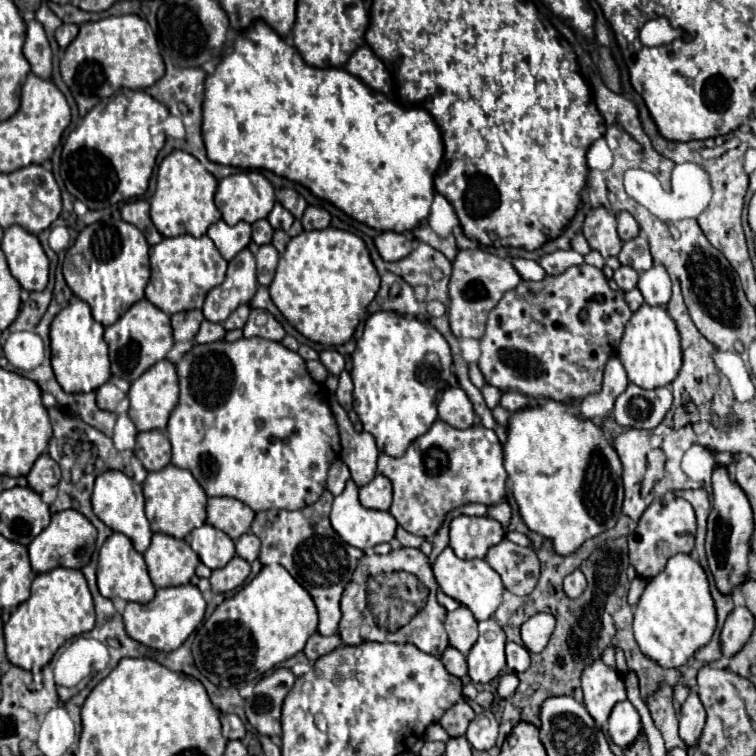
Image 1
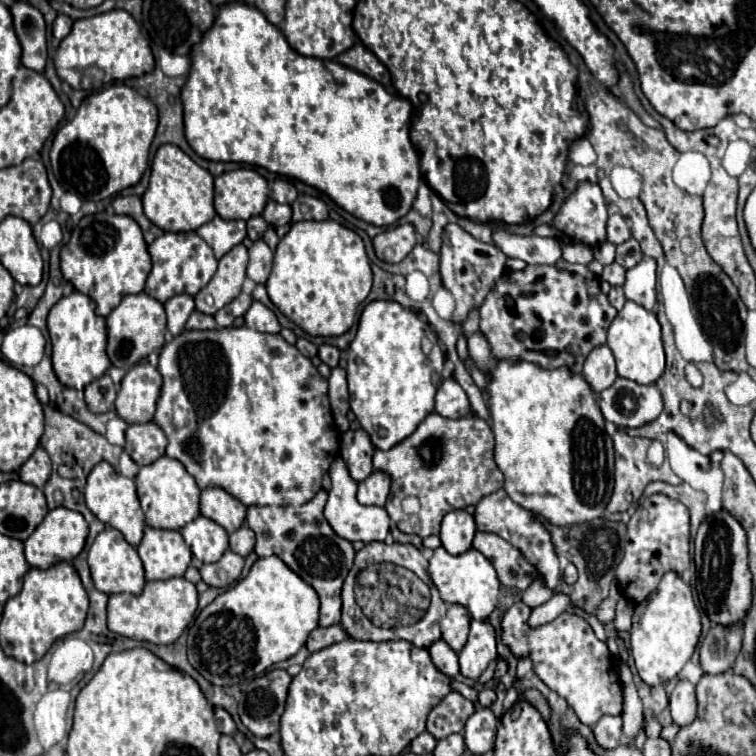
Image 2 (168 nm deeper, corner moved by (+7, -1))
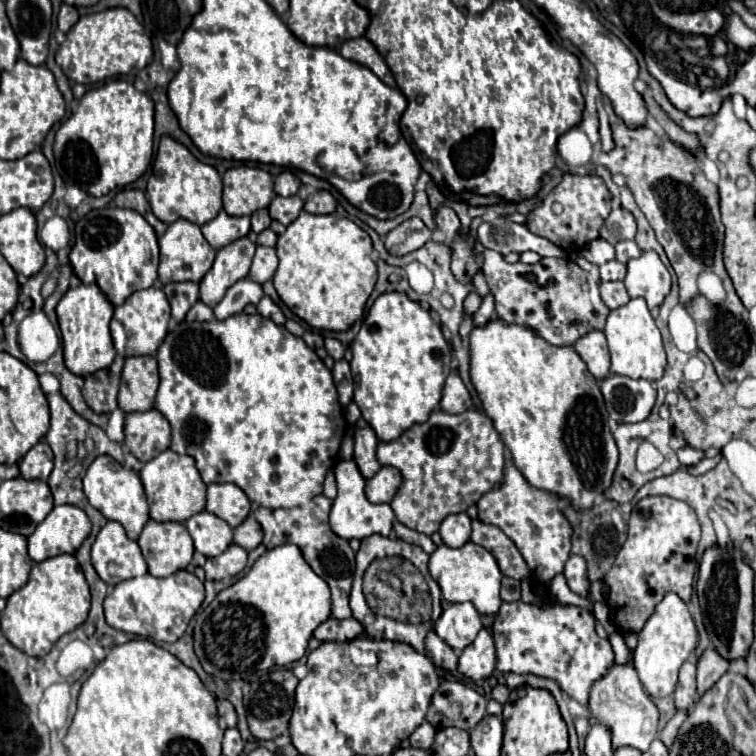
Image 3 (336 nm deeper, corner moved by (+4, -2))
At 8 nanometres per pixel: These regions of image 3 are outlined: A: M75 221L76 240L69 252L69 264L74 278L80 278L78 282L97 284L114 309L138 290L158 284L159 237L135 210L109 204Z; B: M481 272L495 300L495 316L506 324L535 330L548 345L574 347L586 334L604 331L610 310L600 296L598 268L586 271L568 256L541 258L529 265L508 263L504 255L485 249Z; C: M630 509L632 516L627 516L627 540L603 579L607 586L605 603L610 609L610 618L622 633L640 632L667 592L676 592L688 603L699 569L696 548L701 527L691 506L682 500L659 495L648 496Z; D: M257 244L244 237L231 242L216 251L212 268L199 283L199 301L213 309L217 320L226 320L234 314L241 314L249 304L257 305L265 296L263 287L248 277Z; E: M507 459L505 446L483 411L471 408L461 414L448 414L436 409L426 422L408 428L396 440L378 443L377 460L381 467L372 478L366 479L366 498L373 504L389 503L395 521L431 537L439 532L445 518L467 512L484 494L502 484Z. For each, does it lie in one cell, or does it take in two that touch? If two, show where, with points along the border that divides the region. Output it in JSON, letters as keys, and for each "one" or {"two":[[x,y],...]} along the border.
{"A":"one","B":"one","C":"one","D":{"two":[[247,277],[241,278],[230,286],[221,300],[212,308]]},"E":{"two":[[381,465],[392,465],[401,475],[400,485],[388,502]]}}

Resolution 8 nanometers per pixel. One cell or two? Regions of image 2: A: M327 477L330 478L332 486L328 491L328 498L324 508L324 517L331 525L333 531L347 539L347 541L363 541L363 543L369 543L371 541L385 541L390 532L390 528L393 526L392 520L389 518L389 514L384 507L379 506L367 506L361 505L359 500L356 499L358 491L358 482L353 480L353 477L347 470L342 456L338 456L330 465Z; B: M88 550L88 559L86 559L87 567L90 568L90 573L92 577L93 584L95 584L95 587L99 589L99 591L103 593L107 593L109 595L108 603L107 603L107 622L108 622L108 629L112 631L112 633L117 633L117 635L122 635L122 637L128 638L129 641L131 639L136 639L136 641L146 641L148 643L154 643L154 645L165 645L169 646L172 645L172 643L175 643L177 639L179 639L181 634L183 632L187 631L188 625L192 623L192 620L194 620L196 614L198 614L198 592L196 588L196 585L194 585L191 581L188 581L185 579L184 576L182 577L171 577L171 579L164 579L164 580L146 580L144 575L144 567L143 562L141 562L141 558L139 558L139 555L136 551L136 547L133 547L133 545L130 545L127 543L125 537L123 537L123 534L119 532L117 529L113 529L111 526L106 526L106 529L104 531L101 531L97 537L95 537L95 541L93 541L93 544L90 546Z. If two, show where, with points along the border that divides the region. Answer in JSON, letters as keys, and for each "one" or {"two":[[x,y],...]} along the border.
{"A":"one","B":{"two":[[146,580],[142,589],[136,594],[116,592],[109,595]]}}

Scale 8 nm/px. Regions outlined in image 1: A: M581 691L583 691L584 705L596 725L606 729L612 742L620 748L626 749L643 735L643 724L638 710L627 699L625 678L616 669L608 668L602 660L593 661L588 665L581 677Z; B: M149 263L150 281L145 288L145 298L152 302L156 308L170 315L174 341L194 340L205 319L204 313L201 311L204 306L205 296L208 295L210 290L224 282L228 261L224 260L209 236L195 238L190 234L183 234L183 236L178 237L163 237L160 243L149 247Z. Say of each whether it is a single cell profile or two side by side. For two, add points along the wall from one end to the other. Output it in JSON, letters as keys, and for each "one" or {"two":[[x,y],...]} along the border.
{"A":{"two":[[627,699],[619,701],[613,707],[605,728]]},"B":{"two":[[200,310],[177,311],[170,316]]}}

